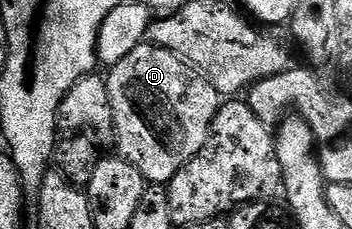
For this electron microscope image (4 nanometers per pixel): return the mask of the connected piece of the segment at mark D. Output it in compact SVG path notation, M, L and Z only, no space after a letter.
M149 42L138 44L132 54L116 62L116 66L109 69L105 81L112 106L112 137L118 143L117 155L132 162L132 166L136 166L151 185L169 185L170 179L204 146L220 107L220 94L180 58Z

